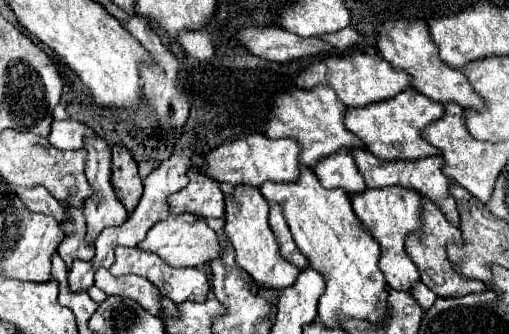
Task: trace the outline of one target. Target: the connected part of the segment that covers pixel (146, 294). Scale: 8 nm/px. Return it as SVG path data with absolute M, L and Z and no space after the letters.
M101 267L95 273L95 285L101 291L105 291L107 295L129 297L129 299L137 301L149 313L155 313L157 315L157 295L161 295L161 293L145 277L137 277L137 275L121 275L121 277L115 277L115 275L109 273L109 269L103 269Z

